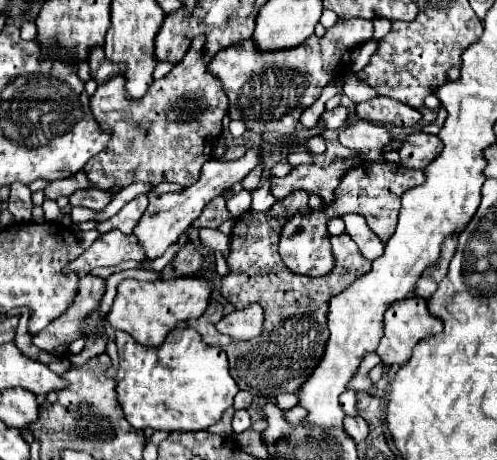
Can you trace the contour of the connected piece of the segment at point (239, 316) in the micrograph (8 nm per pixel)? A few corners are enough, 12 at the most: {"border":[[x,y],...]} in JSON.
{"border":[[251,304],[217,322],[235,340],[253,340],[263,328],[263,308]]}

